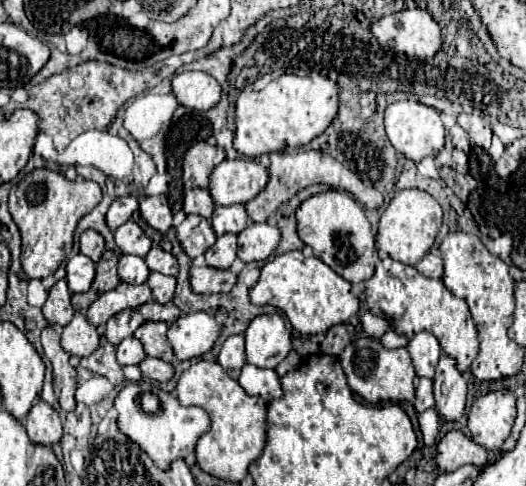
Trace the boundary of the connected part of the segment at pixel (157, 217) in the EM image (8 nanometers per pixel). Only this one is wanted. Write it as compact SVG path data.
M153 195L153 197L143 197L139 203L141 217L155 227L161 233L167 233L171 223L173 223L173 213L167 203L167 195Z

